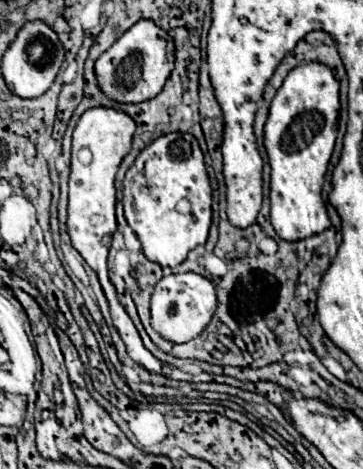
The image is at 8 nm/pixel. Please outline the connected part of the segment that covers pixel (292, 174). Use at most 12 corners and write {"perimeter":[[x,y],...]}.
{"perimeter":[[318,61],[272,99],[270,221],[284,241],[330,227],[322,183],[340,83]]}

